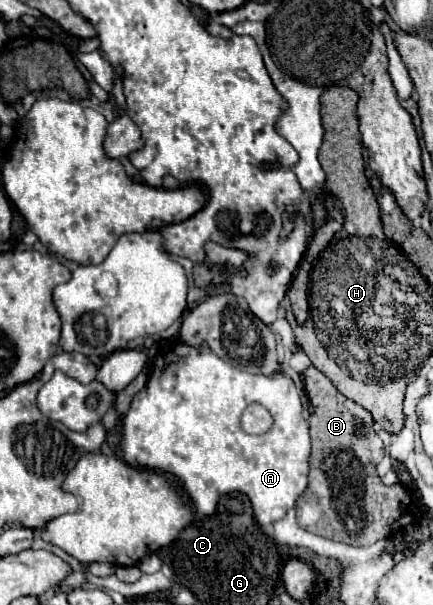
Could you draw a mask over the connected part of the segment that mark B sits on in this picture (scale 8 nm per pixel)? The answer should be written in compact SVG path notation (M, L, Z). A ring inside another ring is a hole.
M310 365L302 377L312 405L308 419L312 439L310 475L304 499L316 499L322 509L318 529L314 531L332 541L362 547L388 537L394 529L410 525L414 521L412 511L416 511L412 497L400 485L384 485L376 473L378 461L384 459L384 445L374 433L370 411L346 399L316 367Z

